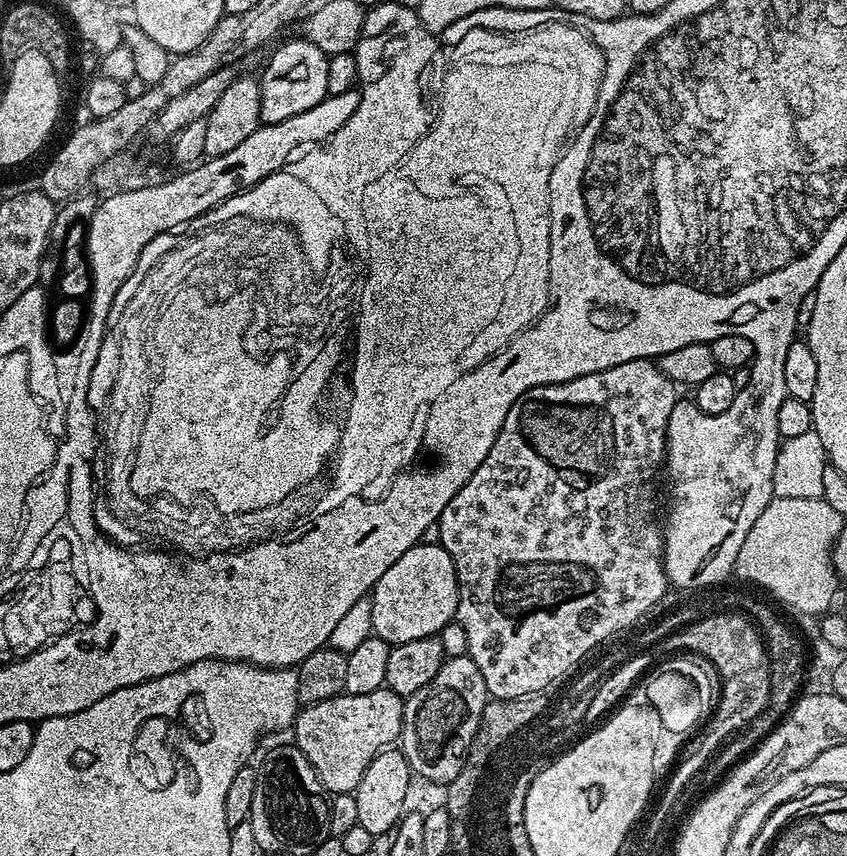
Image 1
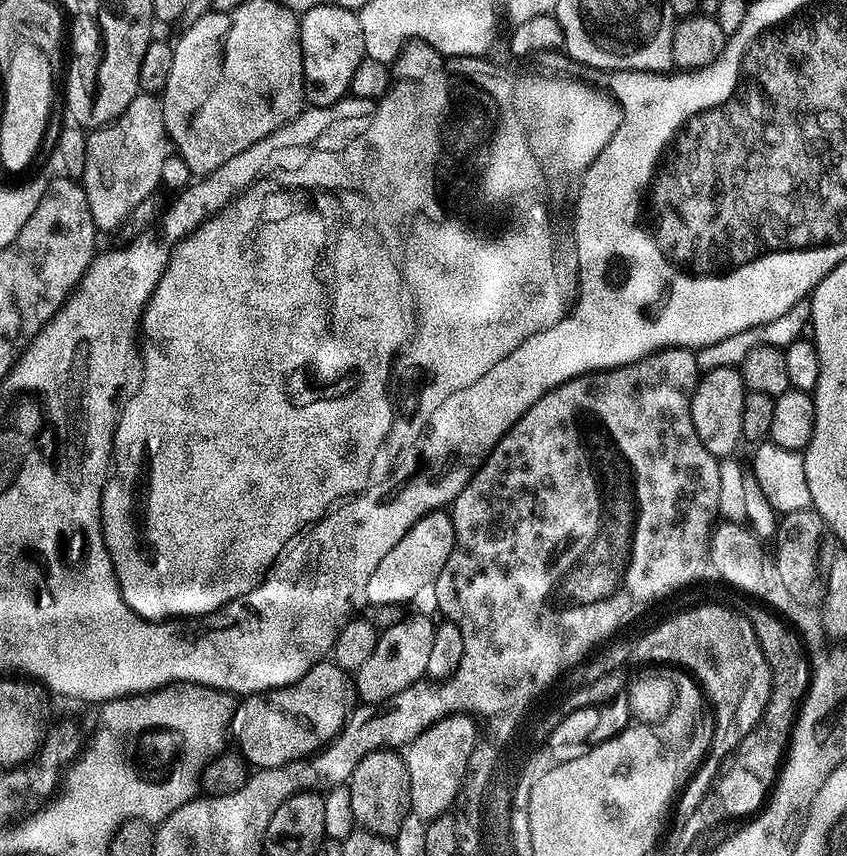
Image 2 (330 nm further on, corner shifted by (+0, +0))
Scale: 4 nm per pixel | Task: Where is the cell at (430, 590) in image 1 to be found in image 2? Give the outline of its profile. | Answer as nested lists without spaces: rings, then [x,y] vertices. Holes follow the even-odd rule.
[[[441,510],[426,514],[378,562],[378,567],[374,569],[374,574],[370,574],[370,586],[366,586],[369,605],[396,604],[407,605],[407,600],[412,600],[423,588],[431,589],[436,583],[438,574],[442,574],[442,566],[446,566],[446,558],[454,550],[454,526],[452,517],[447,511]]]

